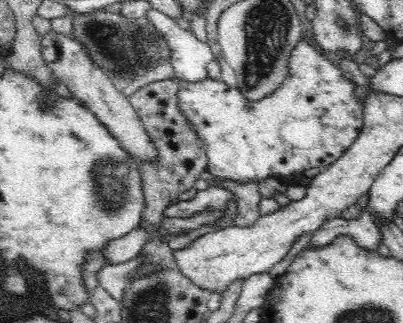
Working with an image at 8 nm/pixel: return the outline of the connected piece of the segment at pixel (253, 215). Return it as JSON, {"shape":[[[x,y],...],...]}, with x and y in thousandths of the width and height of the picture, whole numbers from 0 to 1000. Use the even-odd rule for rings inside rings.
{"shape":[[[556,570],[583,613],[591,613],[586,644],[596,659],[586,684],[593,706],[625,706],[645,681],[645,576],[640,570]]]}

